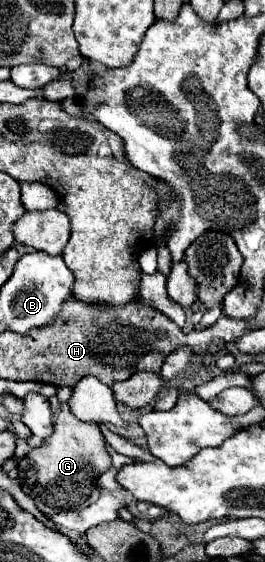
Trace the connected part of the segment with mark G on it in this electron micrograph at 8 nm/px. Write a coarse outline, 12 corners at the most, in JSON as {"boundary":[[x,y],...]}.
{"boundary":[[57,390],[53,434],[17,462],[45,516],[93,504],[111,466],[99,422]]}

